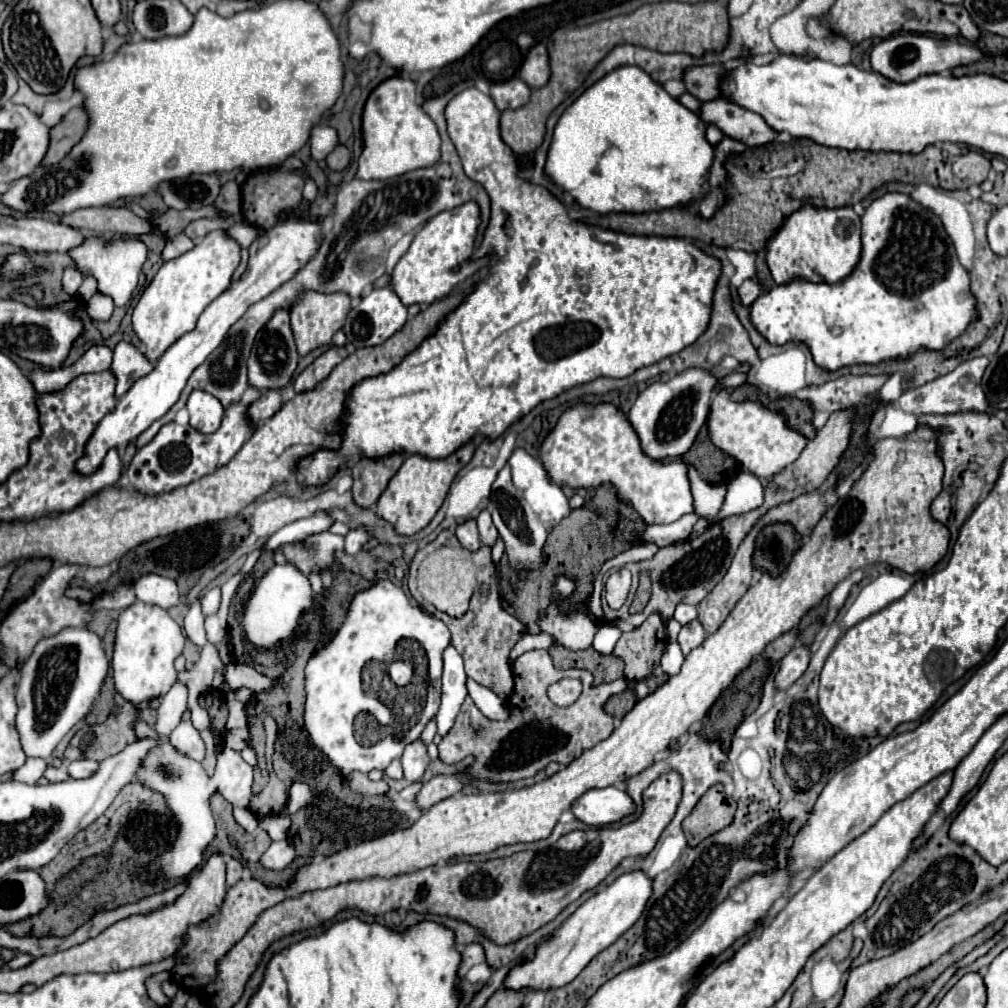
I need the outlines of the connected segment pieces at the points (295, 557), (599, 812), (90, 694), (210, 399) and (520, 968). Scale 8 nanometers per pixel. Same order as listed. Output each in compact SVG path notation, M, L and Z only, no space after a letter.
M332 532L310 536L306 542L282 546L284 556L296 562L296 566L304 572L320 572L330 568L334 562L334 552L338 550L344 550L344 536Z
M619 782L610 788L592 788L590 792L584 792L574 800L570 810L588 826L604 826L634 812L634 804L626 794L626 785Z
M64 628L58 632L58 636L40 640L34 646L30 658L20 668L20 680L16 688L16 728L26 756L50 756L64 734L90 712L92 704L100 696L106 676L108 660L102 640L90 628Z
M194 390L190 394L186 410L190 414L190 426L202 434L216 432L224 414L224 406L220 404L220 400L202 390Z
M642 870L620 874L606 890L596 892L590 896L554 934L552 940L542 942L536 950L536 956L532 960L524 960L522 964L516 964L504 986L522 990L522 988L558 988L568 982L572 982L578 972L604 948L614 944L618 936L622 936L628 928L634 926L634 922L640 918L648 898L652 896L652 878L646 876Z

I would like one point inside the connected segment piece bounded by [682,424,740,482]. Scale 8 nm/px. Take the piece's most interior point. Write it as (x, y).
(712, 463)

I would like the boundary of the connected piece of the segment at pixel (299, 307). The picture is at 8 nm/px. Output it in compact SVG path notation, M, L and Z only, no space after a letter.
M304 288L298 294L298 300L290 308L290 324L298 346L298 354L306 356L320 346L328 346L332 342L332 336L344 326L344 318L348 310L350 310L350 296L346 296L344 292L322 294L322 292L310 292Z

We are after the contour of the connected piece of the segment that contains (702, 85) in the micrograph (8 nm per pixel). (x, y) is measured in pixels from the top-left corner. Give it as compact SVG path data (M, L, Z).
M690 66L682 74L682 82L686 86L686 92L698 98L700 102L708 102L720 96L718 82L726 74L720 66Z

